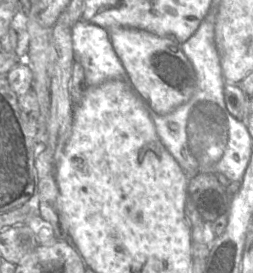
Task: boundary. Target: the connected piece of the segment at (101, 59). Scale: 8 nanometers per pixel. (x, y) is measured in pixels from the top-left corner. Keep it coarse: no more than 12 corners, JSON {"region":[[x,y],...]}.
{"region":[[72,25],[75,60],[87,86],[128,81],[107,29]]}

